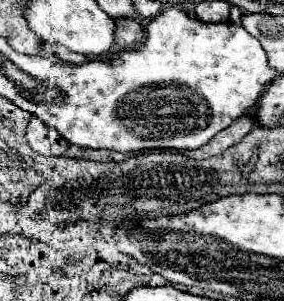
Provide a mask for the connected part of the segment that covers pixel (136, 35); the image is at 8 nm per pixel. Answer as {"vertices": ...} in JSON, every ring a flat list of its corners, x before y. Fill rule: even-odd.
{"vertices":[[115,20,115,44,117,48,133,48,145,40,139,20]]}

